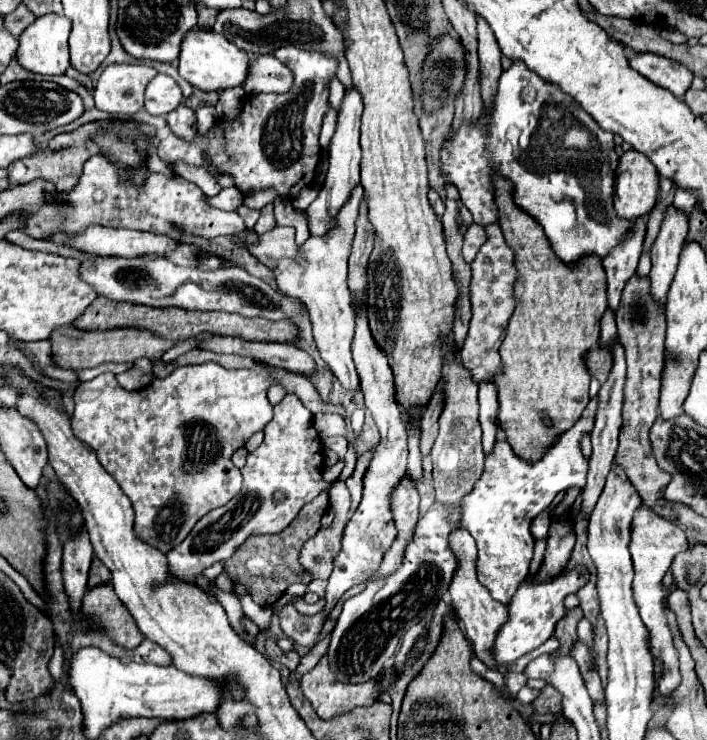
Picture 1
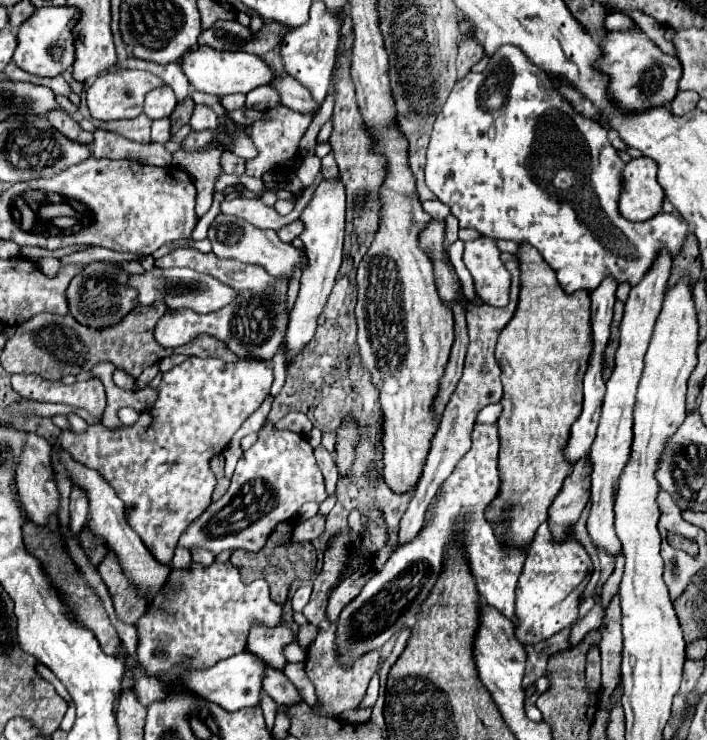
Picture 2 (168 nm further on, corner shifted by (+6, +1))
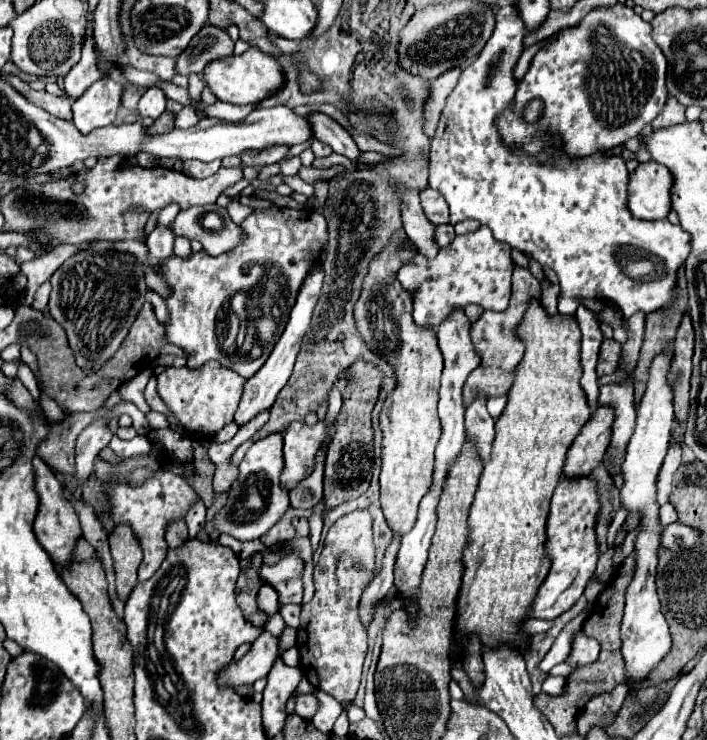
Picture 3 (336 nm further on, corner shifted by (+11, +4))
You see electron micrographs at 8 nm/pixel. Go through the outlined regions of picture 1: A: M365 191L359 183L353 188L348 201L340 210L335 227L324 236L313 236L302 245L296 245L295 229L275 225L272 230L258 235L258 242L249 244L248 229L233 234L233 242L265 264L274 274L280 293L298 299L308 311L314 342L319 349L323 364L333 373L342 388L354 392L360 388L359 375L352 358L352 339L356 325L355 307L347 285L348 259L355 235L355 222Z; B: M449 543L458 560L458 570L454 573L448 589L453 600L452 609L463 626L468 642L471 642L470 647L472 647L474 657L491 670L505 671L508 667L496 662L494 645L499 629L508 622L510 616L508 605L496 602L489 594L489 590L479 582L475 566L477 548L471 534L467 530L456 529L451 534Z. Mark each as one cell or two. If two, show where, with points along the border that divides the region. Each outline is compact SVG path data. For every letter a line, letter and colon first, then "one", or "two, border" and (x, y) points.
A: one
B: one

